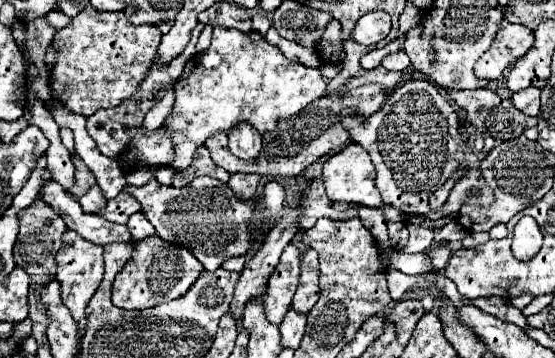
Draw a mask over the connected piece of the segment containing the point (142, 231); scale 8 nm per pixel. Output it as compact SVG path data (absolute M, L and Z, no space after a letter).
M140 211L134 213L134 215L128 219L126 227L130 229L134 241L142 241L142 239L146 239L150 233L154 233L154 227L150 225L150 221L148 221Z

